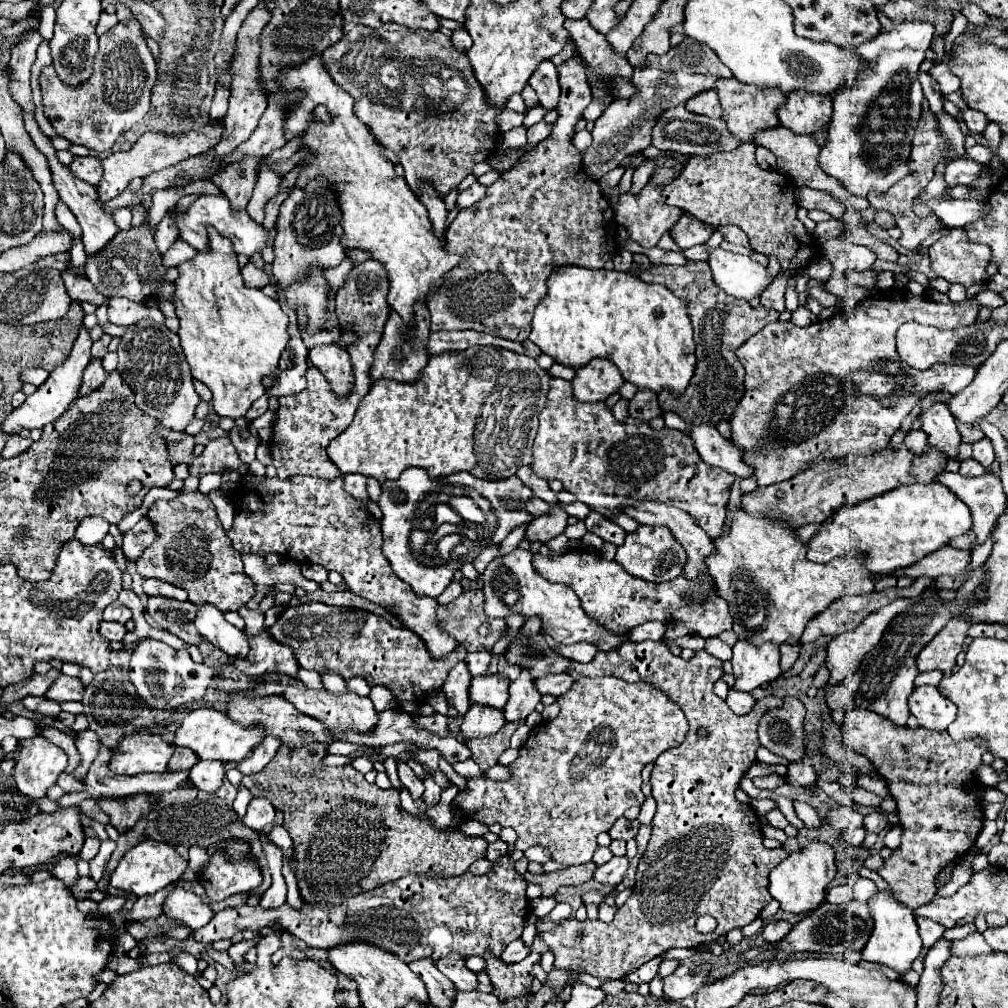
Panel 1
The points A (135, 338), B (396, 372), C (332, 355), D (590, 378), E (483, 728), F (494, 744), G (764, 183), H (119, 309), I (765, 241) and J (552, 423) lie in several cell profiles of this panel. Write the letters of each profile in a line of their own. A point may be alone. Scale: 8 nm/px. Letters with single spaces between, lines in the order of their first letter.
A
B
C
D
E
F
G I
H
J

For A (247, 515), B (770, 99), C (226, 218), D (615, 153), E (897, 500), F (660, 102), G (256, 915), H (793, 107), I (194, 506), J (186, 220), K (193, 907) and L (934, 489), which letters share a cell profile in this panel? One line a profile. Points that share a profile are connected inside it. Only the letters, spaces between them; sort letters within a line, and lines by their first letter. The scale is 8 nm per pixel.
A
B
C J
D F
E L
G
H
I
K

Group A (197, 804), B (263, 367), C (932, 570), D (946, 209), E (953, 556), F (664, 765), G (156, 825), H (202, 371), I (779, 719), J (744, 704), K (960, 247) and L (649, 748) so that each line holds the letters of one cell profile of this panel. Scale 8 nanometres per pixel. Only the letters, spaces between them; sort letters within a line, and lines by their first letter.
A G
B H
C E
D
F
I
J
K
L

